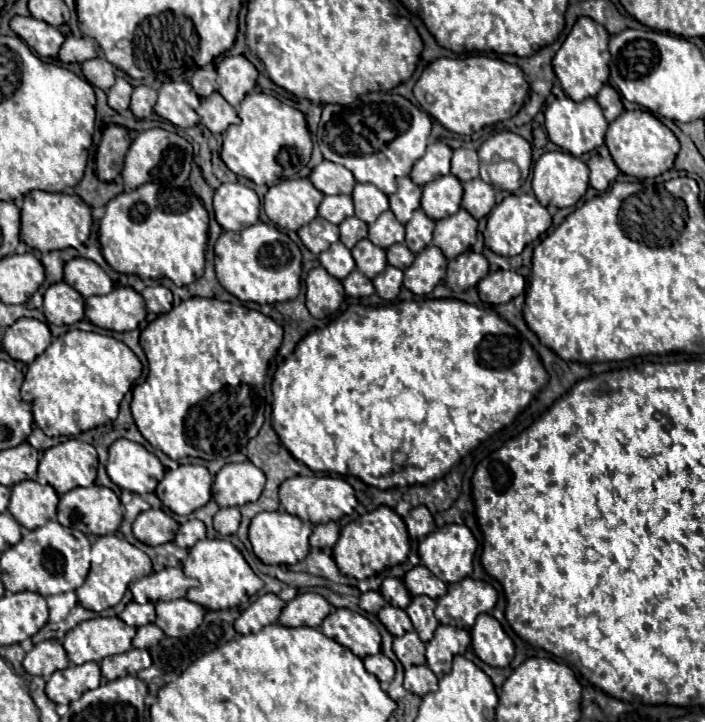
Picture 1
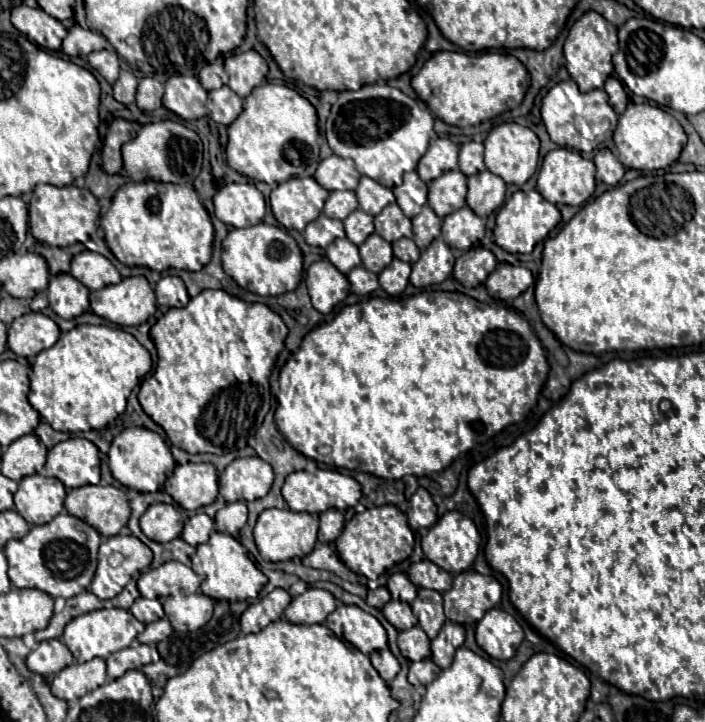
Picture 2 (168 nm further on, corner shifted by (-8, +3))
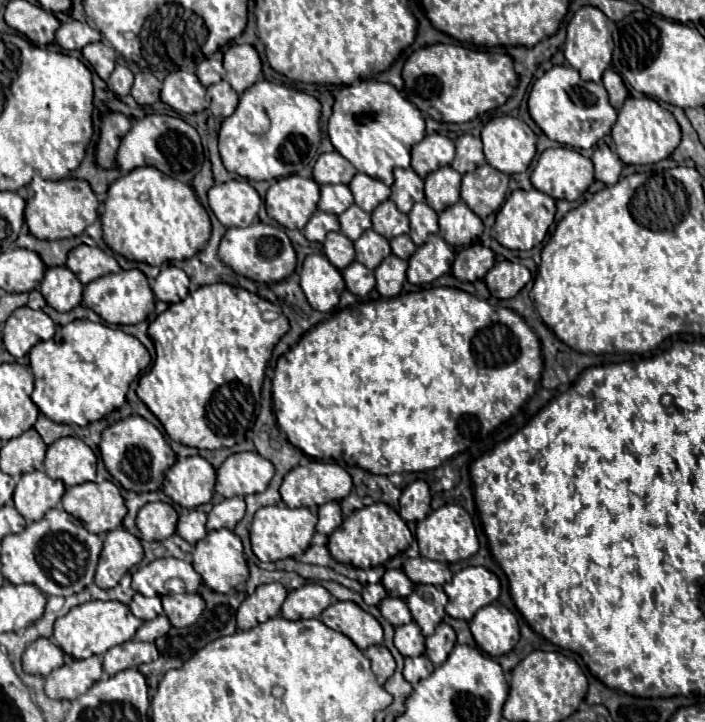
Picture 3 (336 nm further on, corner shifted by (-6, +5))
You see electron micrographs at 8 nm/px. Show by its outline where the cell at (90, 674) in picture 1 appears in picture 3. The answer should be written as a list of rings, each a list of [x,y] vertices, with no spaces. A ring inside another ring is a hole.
[[[100,656],[86,660],[68,660],[58,670],[52,670],[46,678],[46,694],[58,700],[74,700],[84,694],[94,682],[102,678]]]

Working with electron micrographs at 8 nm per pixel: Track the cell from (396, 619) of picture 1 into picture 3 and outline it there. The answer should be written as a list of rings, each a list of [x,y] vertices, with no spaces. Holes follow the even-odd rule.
[[[384,598],[380,602],[380,612],[392,626],[402,626],[412,620],[412,614],[404,598]]]

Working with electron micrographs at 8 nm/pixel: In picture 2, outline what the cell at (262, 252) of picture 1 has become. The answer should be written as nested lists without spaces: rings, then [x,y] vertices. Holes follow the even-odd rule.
[[[256,224],[248,228],[234,228],[222,242],[224,272],[232,276],[242,288],[260,296],[280,296],[292,292],[302,276],[302,252],[296,240],[280,226]]]

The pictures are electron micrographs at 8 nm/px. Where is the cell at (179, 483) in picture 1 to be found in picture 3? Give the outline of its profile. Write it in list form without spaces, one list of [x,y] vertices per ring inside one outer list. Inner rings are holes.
[[[202,456],[178,460],[164,478],[164,494],[182,508],[198,508],[212,500],[216,470]]]

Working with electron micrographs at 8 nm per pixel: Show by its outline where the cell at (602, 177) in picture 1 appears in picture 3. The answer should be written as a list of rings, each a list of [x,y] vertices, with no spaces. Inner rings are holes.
[[[600,142],[592,154],[594,162],[594,178],[604,182],[606,186],[612,186],[618,182],[620,172],[622,172],[622,160],[618,158],[616,152],[612,152],[604,142]]]

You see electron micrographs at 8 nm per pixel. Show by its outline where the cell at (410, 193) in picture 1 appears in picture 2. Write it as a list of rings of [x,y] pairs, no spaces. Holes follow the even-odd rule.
[[[406,172],[402,186],[394,188],[396,202],[408,218],[414,218],[420,212],[420,208],[426,204],[426,192],[428,188],[416,172]]]

